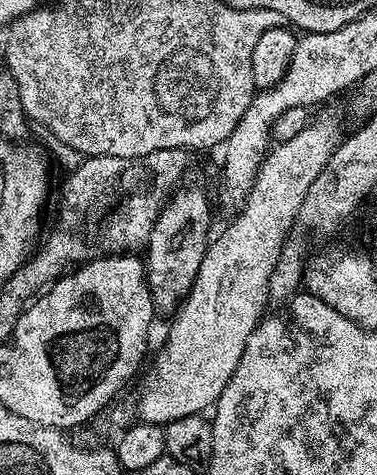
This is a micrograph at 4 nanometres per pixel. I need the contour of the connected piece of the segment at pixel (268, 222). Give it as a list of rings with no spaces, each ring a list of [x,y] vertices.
[[[321,115],[309,121],[301,133],[291,137],[291,141],[274,142],[261,161],[255,181],[247,193],[245,202],[240,204],[233,224],[214,238],[205,251],[203,261],[199,265],[199,273],[193,282],[193,288],[185,296],[175,318],[169,323],[167,341],[156,352],[157,360],[149,372],[146,370],[145,384],[141,387],[141,396],[137,399],[136,418],[142,423],[166,424],[179,421],[179,417],[191,417],[208,412],[216,404],[217,399],[227,389],[231,377],[235,373],[235,365],[239,365],[239,357],[243,357],[243,349],[257,328],[267,308],[270,306],[269,282],[271,273],[279,261],[279,253],[285,240],[294,230],[299,213],[299,205],[303,205],[303,197],[307,197],[307,189],[319,177],[319,169],[327,165],[331,153],[341,144],[343,130],[341,123],[333,115]]]

